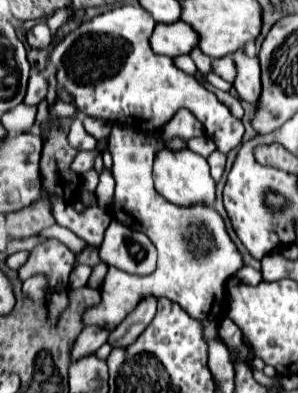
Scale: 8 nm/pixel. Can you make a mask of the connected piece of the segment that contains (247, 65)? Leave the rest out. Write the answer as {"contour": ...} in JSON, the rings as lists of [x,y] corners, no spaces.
{"contour":[[[240,51],[240,53],[234,53],[234,61],[236,61],[236,69],[238,69],[234,89],[238,91],[242,101],[258,105],[260,93],[262,93],[258,59],[250,59],[244,55],[244,51]]]}

